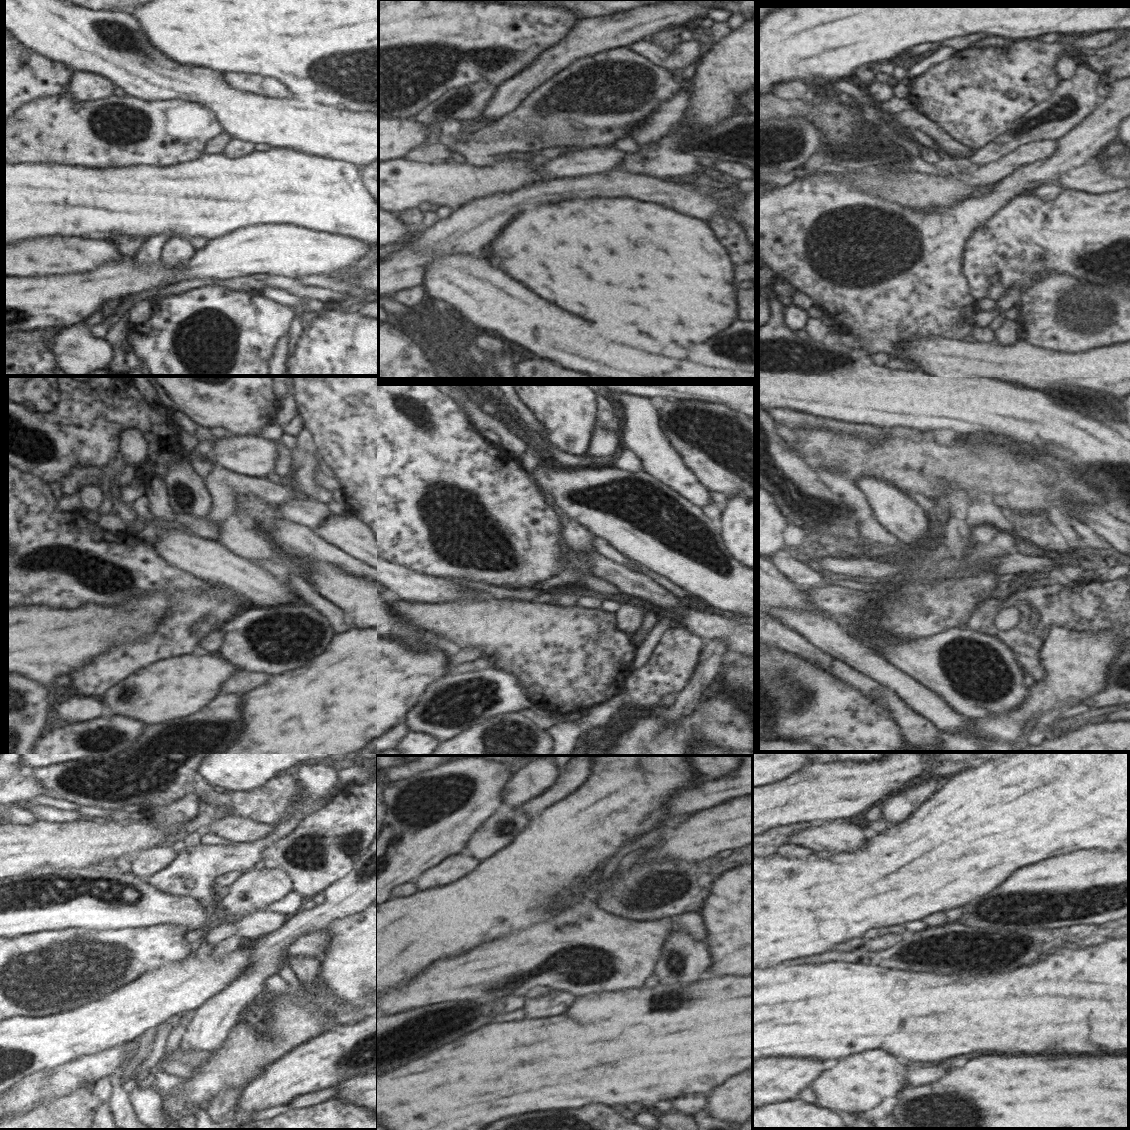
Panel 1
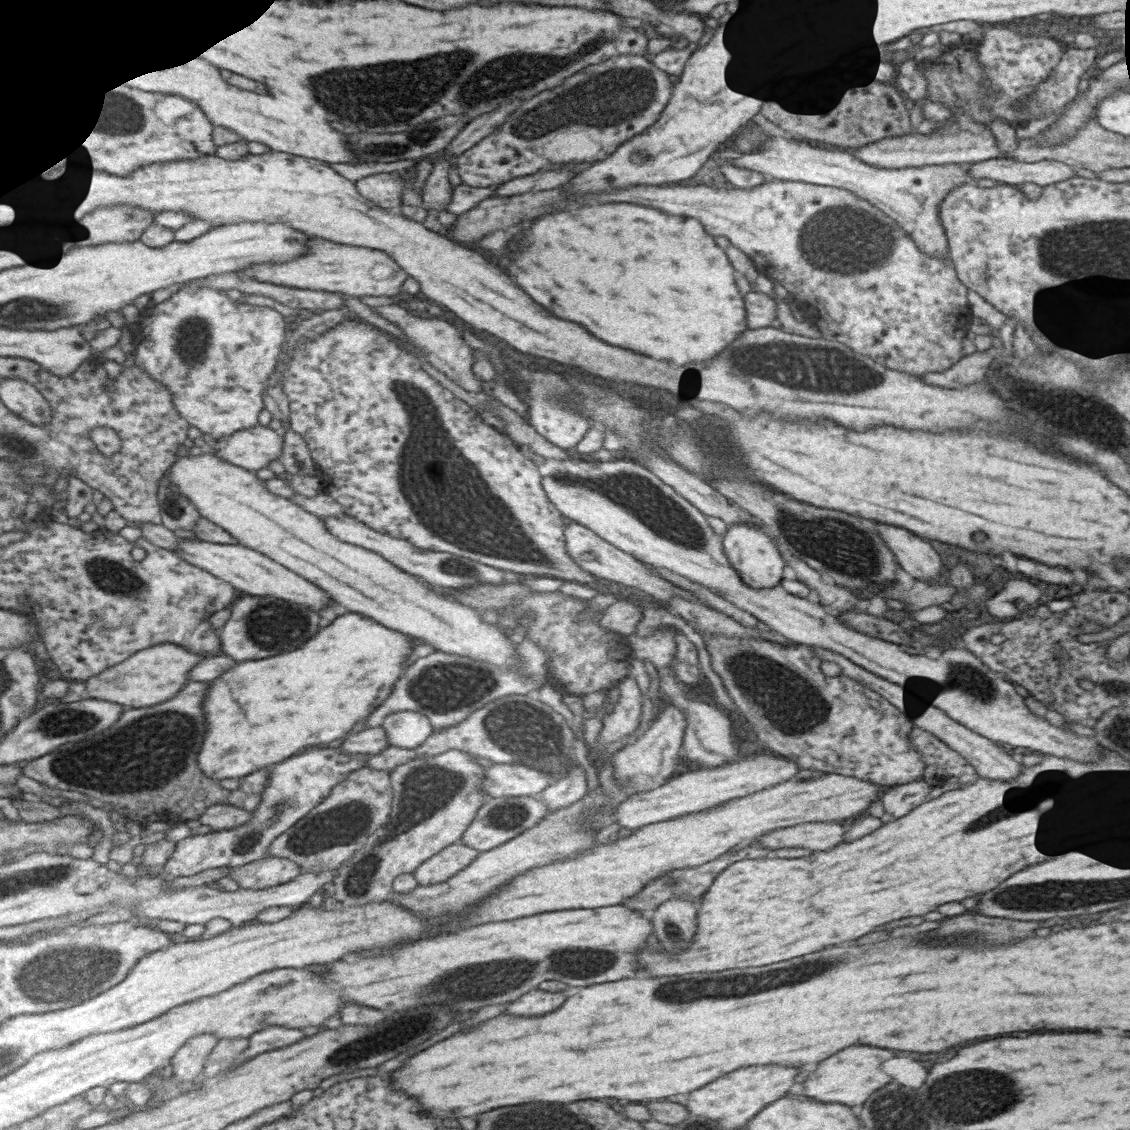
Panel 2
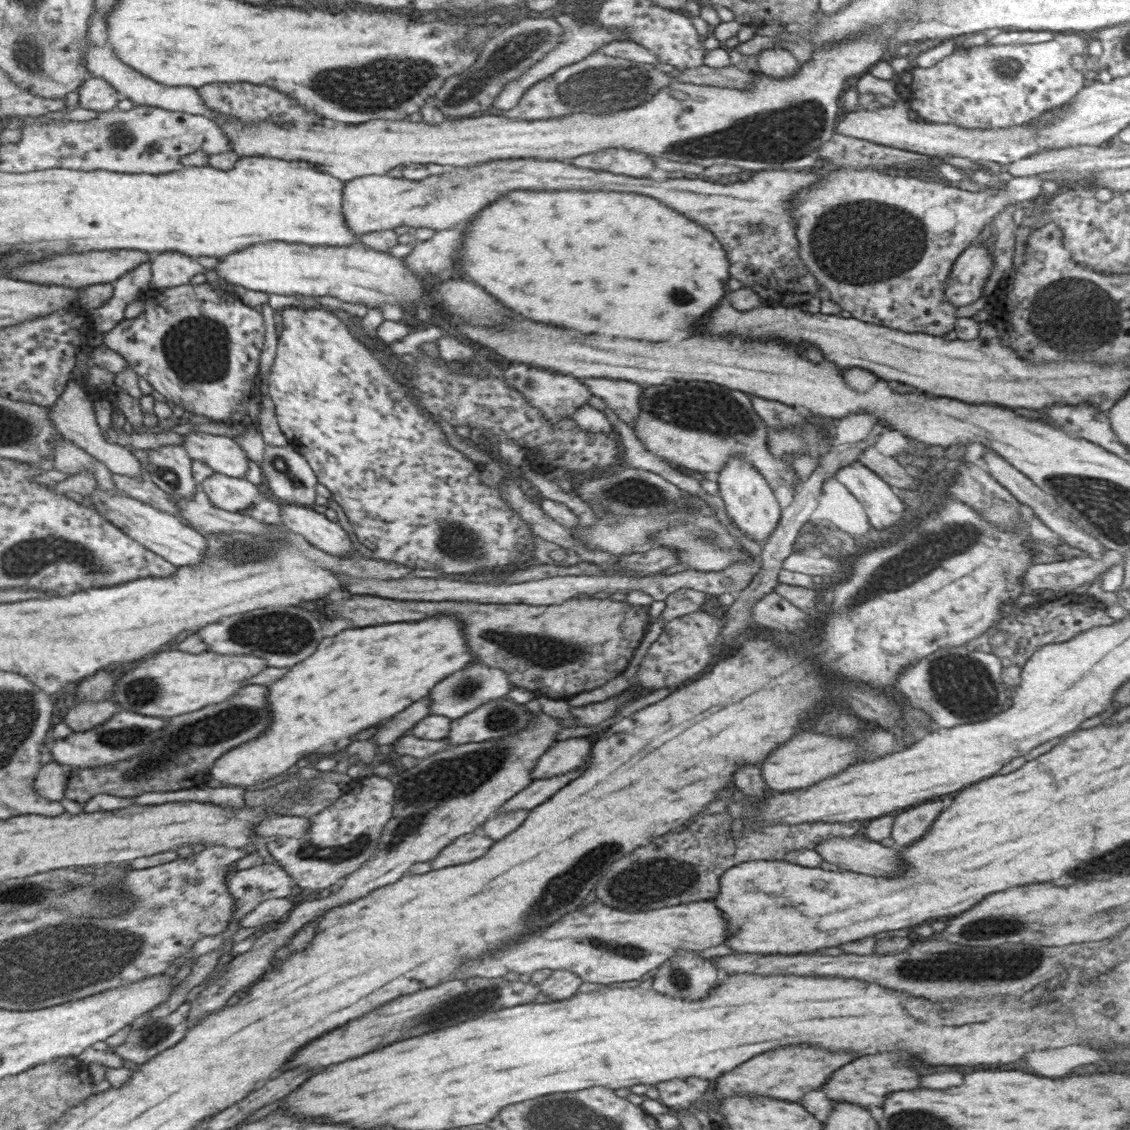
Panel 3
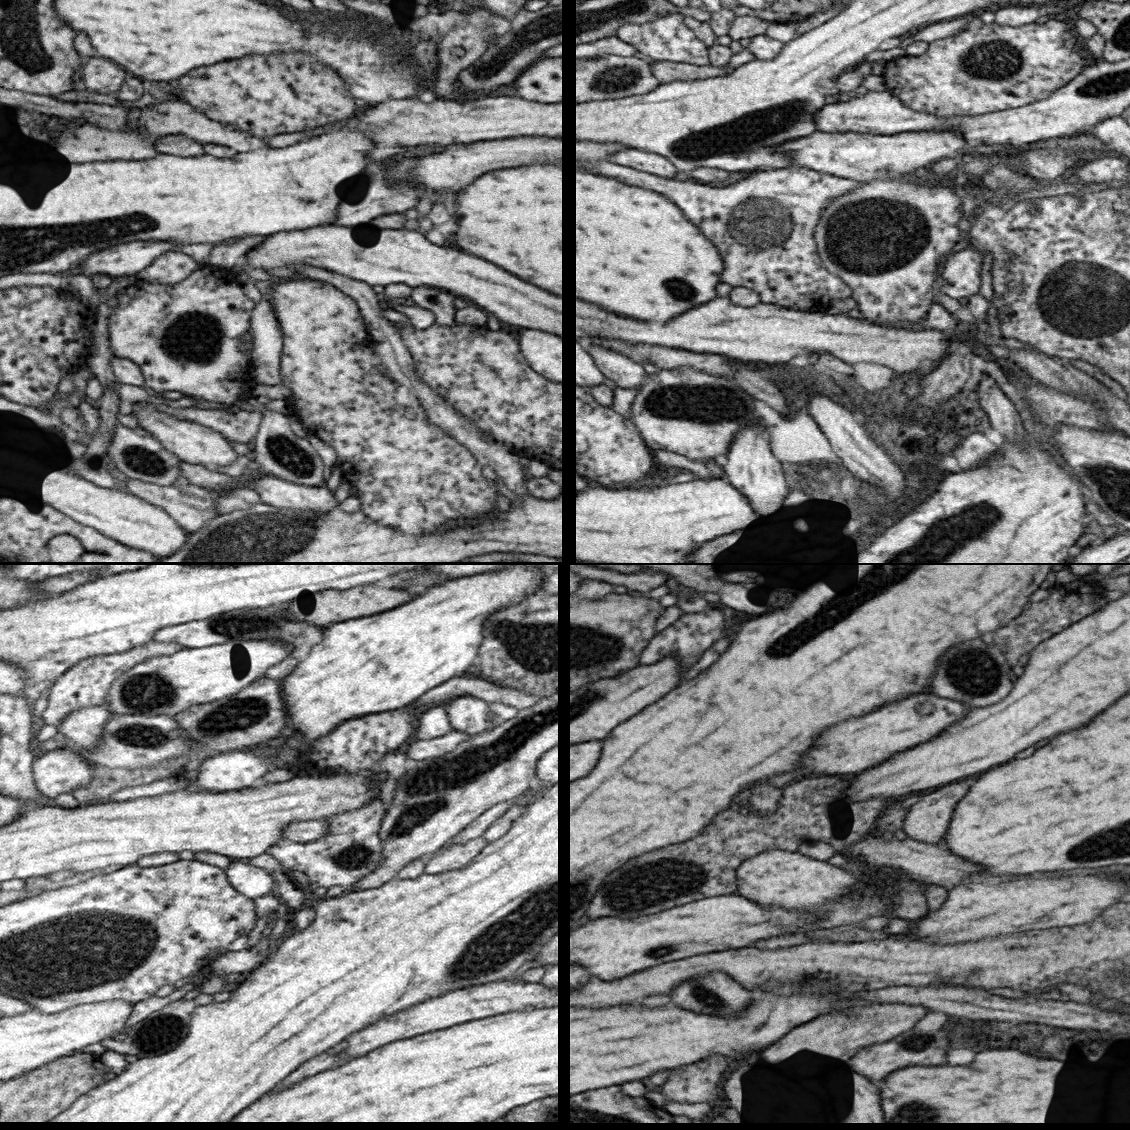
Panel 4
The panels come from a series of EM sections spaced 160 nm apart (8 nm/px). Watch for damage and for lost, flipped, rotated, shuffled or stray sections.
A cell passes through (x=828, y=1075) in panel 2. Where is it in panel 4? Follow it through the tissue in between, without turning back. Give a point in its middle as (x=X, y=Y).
(x=927, y=1045)

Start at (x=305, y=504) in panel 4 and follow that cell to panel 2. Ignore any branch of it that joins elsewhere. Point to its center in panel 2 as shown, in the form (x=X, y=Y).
(x=444, y=570)

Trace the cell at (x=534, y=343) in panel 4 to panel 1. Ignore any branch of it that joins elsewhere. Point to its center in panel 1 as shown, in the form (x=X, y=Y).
(x=566, y=409)

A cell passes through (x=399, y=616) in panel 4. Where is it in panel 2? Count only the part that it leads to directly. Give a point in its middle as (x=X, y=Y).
(x=262, y=712)

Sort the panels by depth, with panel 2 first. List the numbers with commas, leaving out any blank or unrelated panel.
2, 1, 3, 4

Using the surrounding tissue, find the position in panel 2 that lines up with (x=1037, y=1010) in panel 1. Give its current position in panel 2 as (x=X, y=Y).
(x=1040, y=993)

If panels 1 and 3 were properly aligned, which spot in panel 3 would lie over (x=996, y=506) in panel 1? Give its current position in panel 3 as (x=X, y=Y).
(x=980, y=522)

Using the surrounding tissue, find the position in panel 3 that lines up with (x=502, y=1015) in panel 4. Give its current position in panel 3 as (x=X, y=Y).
(x=515, y=1009)

